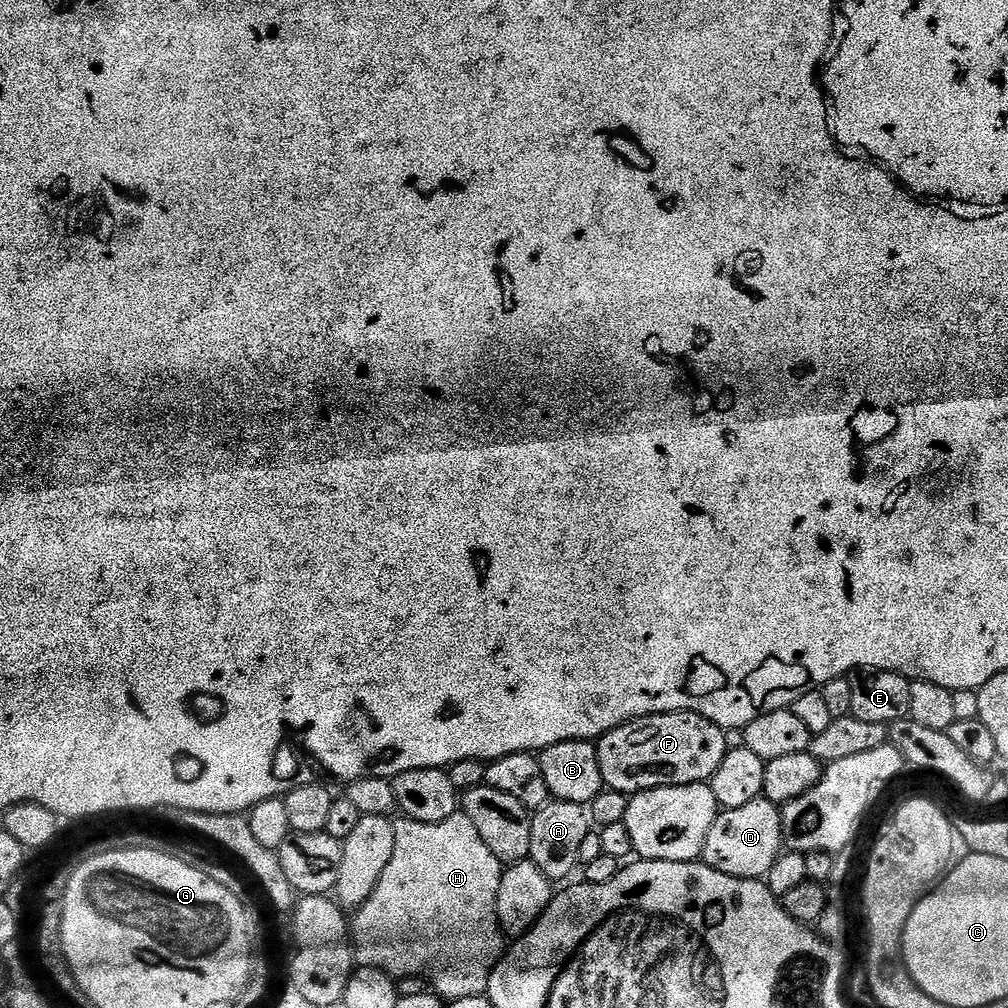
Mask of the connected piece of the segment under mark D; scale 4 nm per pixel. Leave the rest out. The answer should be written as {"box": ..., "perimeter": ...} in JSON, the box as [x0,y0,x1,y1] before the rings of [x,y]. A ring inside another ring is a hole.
{"box":[703,798,785,880],"perimeter":[[[763,798],[746,802],[746,806],[723,809],[714,826],[710,826],[710,834],[706,834],[703,863],[734,878],[759,880],[767,877],[785,847],[780,810],[781,805]]]}

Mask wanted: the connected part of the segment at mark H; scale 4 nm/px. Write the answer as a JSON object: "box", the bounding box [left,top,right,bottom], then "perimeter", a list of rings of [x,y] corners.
{"box":[350,814,506,1002],"perimeter":[[[463,814],[454,815],[442,822],[434,822],[433,824],[400,818],[400,820],[395,821],[395,826],[394,854],[390,857],[390,863],[386,865],[386,870],[382,870],[382,878],[378,878],[378,886],[374,886],[374,894],[370,894],[370,898],[366,898],[366,902],[361,908],[355,909],[354,919],[350,924],[350,939],[354,949],[355,963],[362,968],[377,968],[387,972],[393,978],[423,976],[434,989],[436,995],[448,1002],[458,998],[474,998],[485,995],[488,991],[490,974],[496,969],[496,963],[501,960],[506,951],[506,937],[500,930],[498,914],[496,913],[498,886],[500,885],[502,871],[500,860],[494,858],[494,854],[490,854],[486,842],[482,842],[478,830],[474,830],[474,822],[470,822],[470,818]]]}

